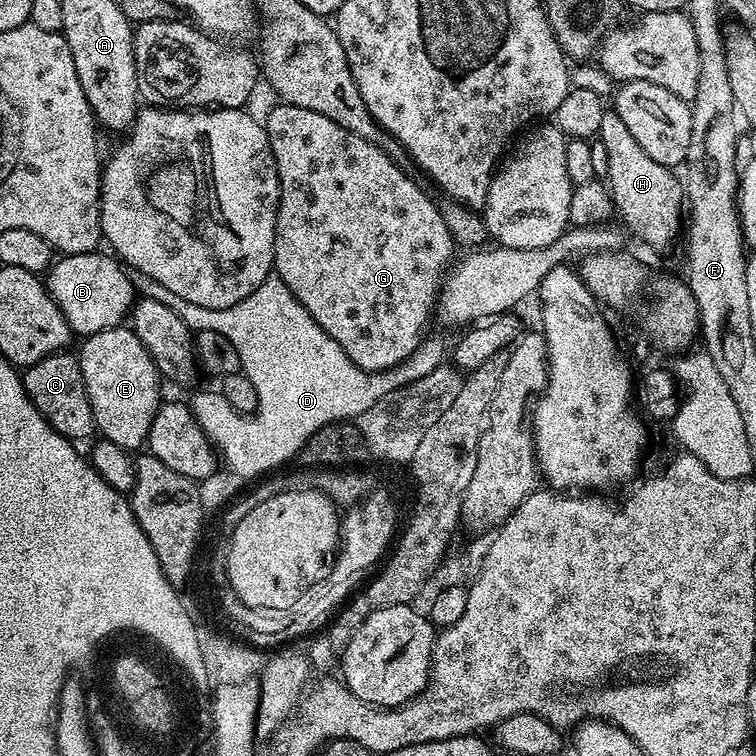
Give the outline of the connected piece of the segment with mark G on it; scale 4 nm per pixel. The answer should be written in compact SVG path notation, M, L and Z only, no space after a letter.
M276 102L276 105L268 112L268 117L263 117L262 123L270 150L274 154L276 173L280 183L280 205L276 215L276 233L274 234L274 262L272 263L275 275L284 279L284 288L310 310L310 318L346 350L350 362L354 362L362 370L367 372L385 372L401 362L410 354L414 354L415 348L420 344L429 331L428 319L431 321L436 307L436 298L440 294L442 277L447 273L453 263L452 248L454 241L450 230L446 226L446 218L441 207L435 204L410 177L406 176L397 161L392 160L374 142L366 138L358 138L358 134L350 134L338 122L330 122L318 110L302 110L302 106Z

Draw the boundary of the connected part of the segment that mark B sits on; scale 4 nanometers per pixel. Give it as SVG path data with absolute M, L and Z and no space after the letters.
M97 250L73 256L61 255L46 273L48 292L54 298L58 310L62 310L73 333L80 338L98 334L104 328L121 327L125 323L126 317L131 313L132 305L138 296L136 289L132 287L125 265L115 255L103 256L102 253L103 251Z

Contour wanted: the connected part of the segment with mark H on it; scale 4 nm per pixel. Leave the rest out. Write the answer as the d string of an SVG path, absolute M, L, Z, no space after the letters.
M606 110L602 114L602 126L600 127L600 135L599 140L603 143L604 149L606 149L607 153L607 165L609 166L609 172L606 177L606 188L607 191L610 193L610 204L611 207L614 209L614 212L617 212L618 215L621 216L624 221L622 221L623 227L627 229L629 233L632 232L634 235L637 236L638 239L641 240L644 244L649 244L652 248L668 248L671 246L672 243L676 240L676 235L681 235L682 226L680 230L680 215L685 215L686 212L686 193L684 190L684 186L681 180L681 177L676 177L677 174L673 169L667 168L666 166L662 166L658 162L654 162L654 158L650 158L650 154L646 154L646 150L642 150L642 146L638 146L638 141L634 138L634 134L630 134L630 130L622 122L622 118L618 118L618 114L615 110Z

